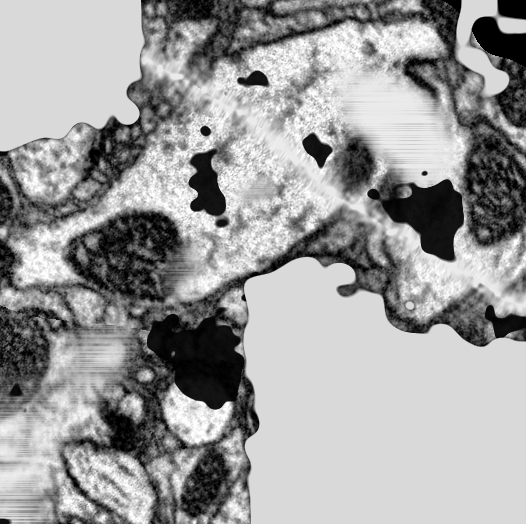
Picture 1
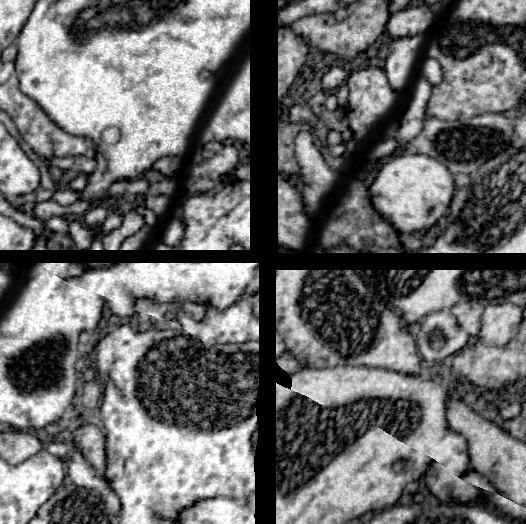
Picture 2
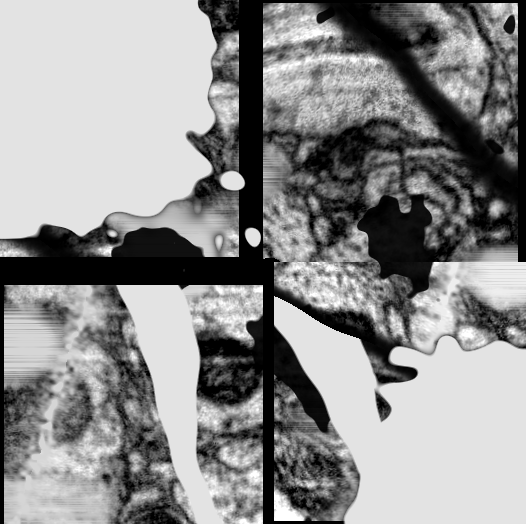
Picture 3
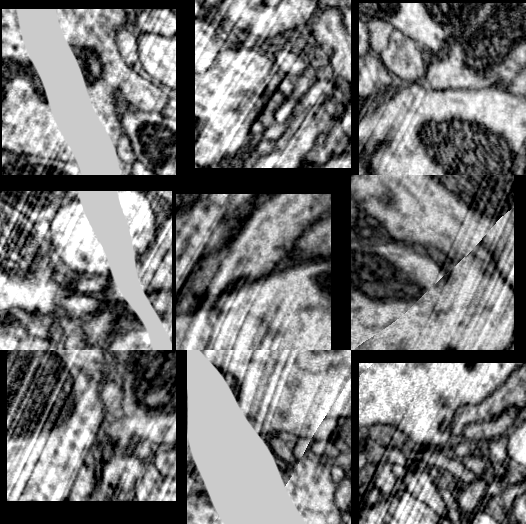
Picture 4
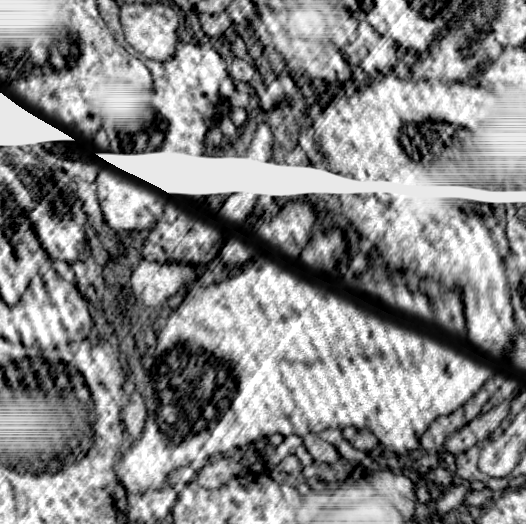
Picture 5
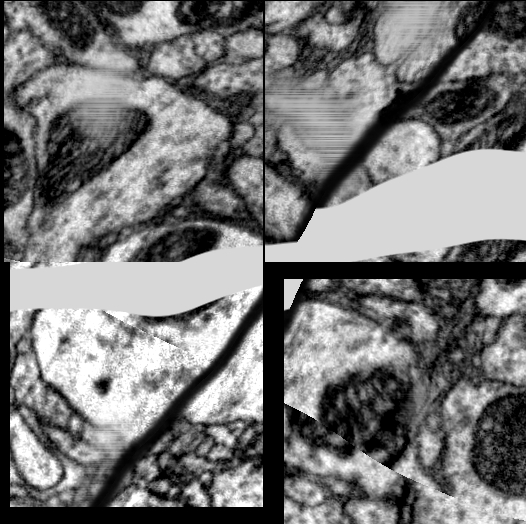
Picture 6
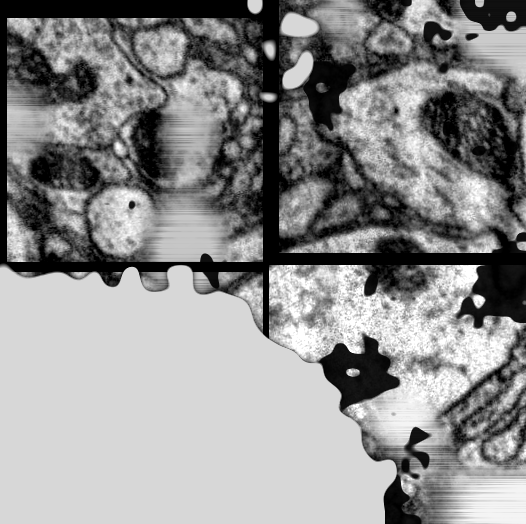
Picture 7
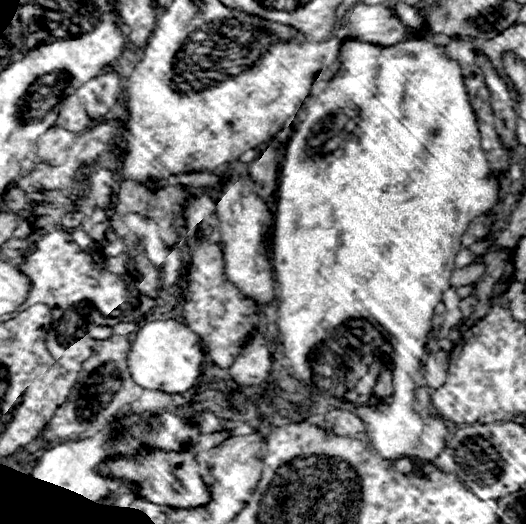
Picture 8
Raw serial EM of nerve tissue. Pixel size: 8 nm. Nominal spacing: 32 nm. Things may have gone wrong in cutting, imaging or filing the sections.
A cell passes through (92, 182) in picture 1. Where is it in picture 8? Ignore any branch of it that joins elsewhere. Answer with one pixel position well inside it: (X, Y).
(437, 364)

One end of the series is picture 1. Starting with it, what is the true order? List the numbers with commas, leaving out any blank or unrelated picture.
1, 7, 8, 5, 6, 4, 3, 2

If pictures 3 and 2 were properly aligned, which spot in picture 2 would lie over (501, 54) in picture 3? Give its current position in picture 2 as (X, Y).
(4, 42)

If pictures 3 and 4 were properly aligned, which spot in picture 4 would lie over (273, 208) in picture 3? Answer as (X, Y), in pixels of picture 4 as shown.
(301, 477)

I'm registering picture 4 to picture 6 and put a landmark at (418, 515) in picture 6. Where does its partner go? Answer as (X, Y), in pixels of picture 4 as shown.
(88, 469)

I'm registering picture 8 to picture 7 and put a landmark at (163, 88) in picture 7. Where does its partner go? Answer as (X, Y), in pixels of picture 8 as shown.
(32, 304)

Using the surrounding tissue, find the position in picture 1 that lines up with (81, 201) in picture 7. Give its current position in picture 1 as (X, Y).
(189, 452)

